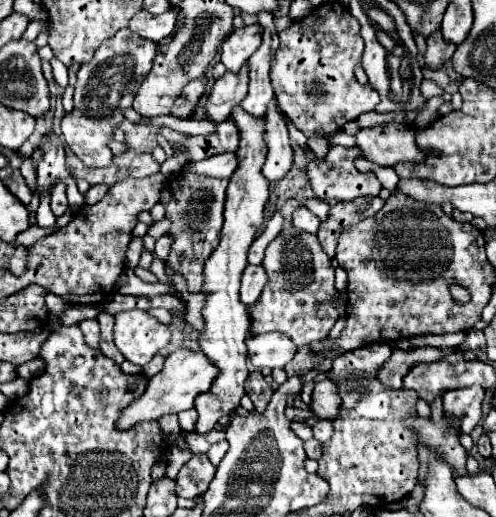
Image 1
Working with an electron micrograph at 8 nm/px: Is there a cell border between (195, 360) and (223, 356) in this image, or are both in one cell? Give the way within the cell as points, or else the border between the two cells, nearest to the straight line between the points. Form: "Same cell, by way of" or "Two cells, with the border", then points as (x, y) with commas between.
Two cells, with the border (194, 408), (196, 397), (209, 391), (214, 379), (217, 379), (218, 376), (218, 368), (211, 362), (210, 357), (204, 355), (204, 352), (199, 350)

